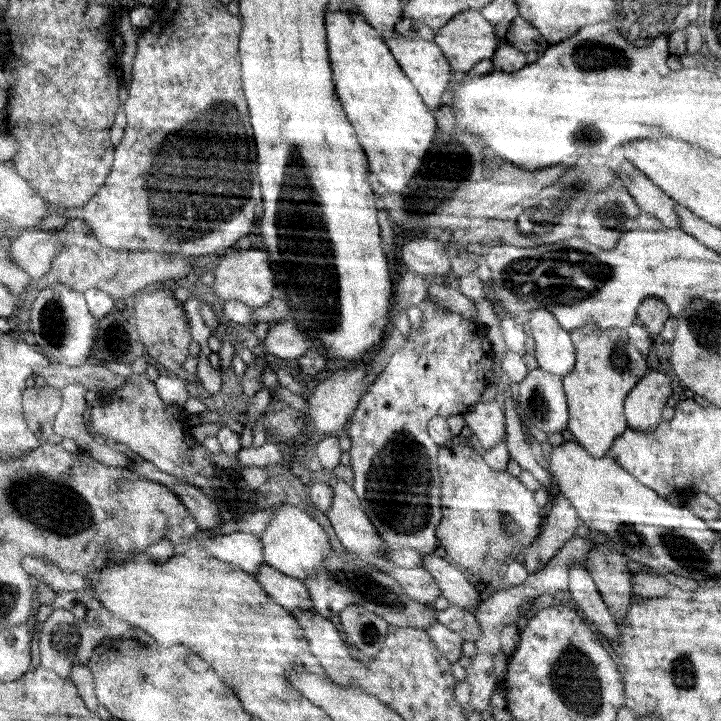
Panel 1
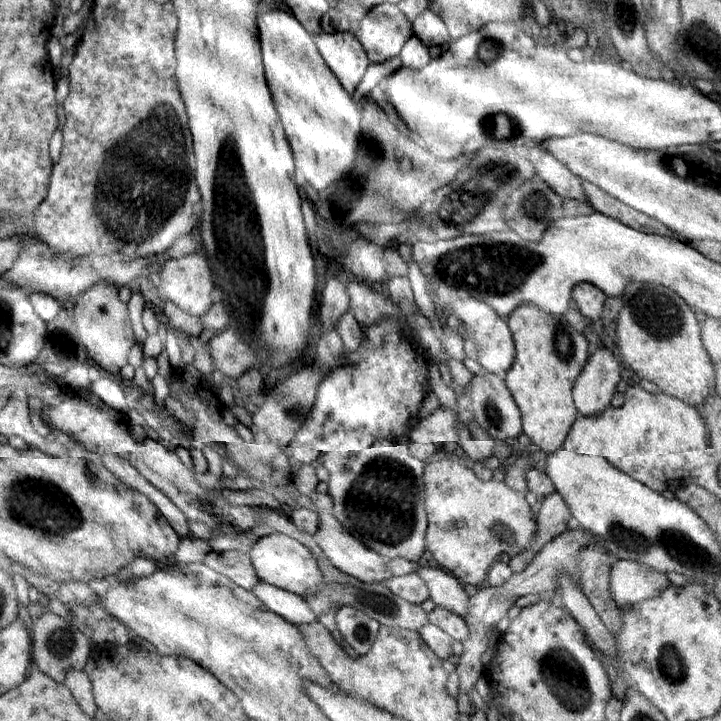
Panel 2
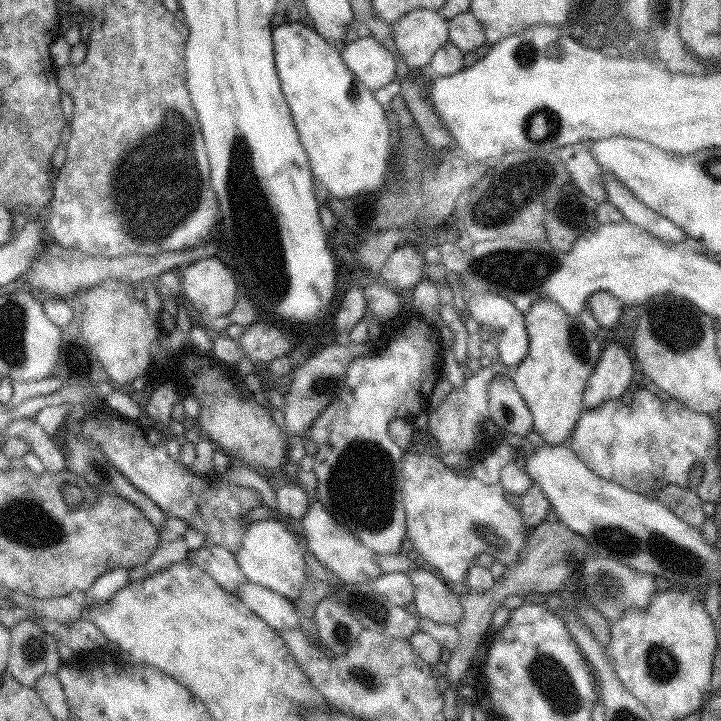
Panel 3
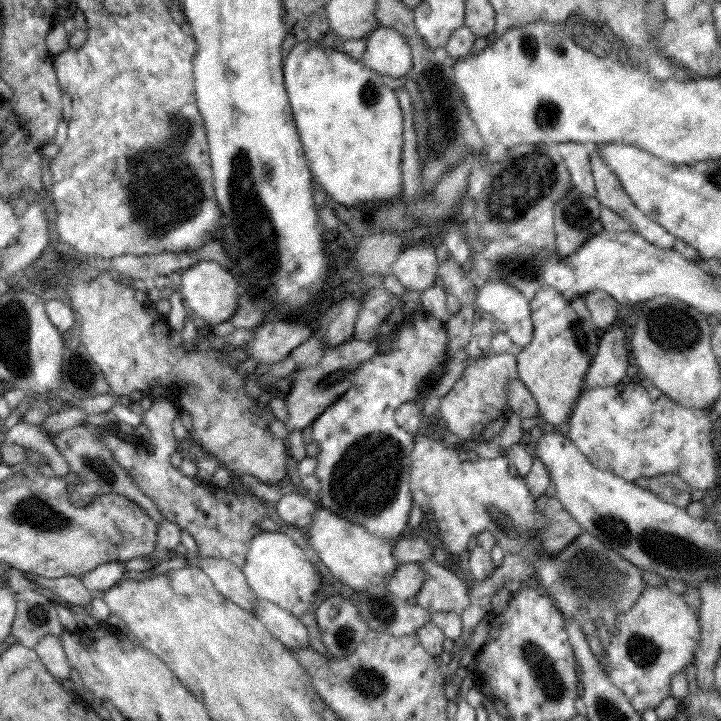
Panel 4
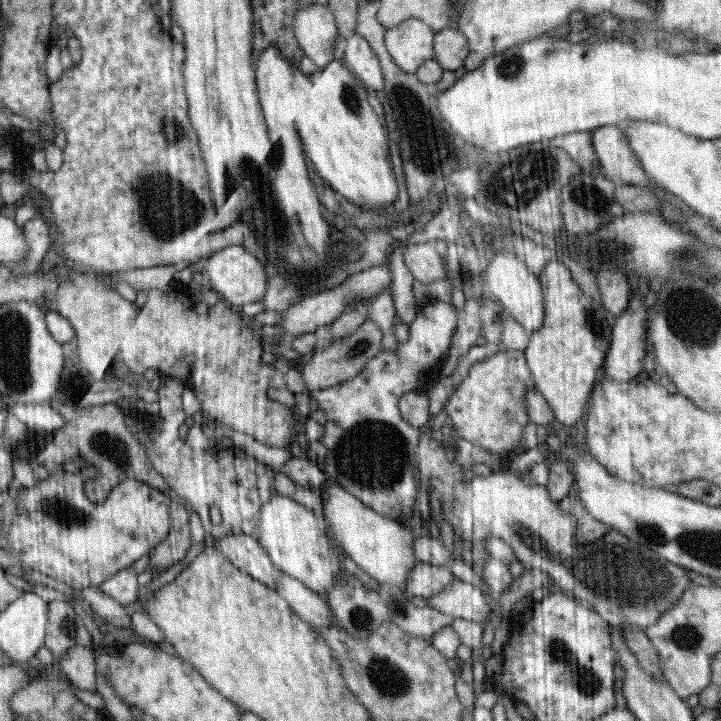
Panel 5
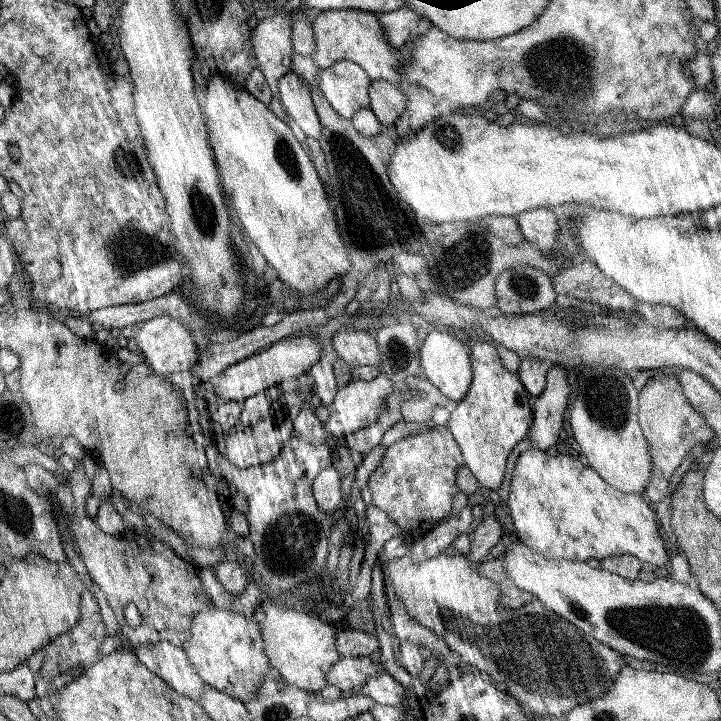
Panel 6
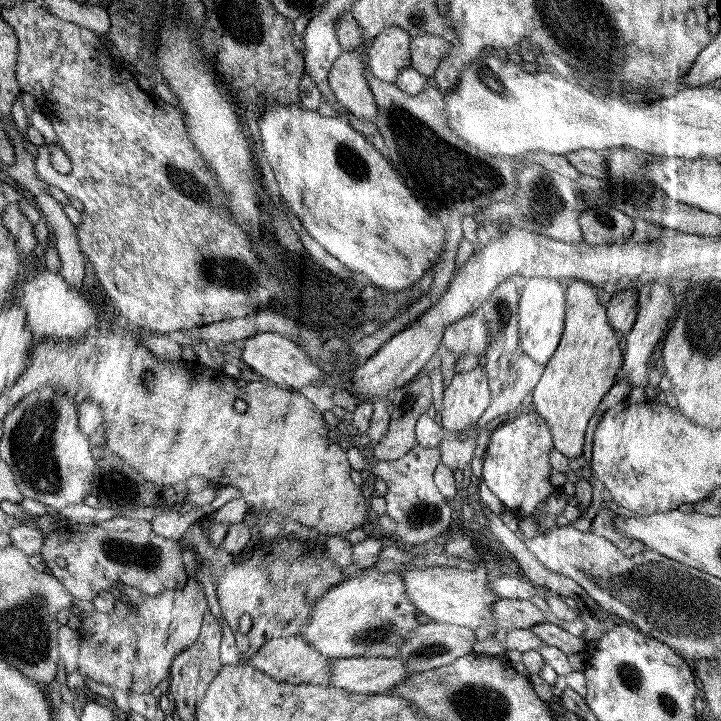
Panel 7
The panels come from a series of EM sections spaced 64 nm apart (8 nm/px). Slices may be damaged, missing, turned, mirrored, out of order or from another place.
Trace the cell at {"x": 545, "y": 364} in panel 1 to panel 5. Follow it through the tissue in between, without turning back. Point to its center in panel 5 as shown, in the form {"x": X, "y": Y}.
{"x": 509, "y": 280}

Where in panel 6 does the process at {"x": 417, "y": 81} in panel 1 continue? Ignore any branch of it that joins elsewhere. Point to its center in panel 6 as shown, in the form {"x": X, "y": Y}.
{"x": 296, "y": 95}

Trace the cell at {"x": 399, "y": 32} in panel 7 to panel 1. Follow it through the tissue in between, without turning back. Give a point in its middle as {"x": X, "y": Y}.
{"x": 467, "y": 38}

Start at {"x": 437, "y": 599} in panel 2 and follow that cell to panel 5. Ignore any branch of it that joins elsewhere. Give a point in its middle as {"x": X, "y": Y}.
{"x": 464, "y": 601}

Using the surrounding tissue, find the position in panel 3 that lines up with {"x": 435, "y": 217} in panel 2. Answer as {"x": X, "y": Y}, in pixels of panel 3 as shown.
{"x": 465, "y": 220}

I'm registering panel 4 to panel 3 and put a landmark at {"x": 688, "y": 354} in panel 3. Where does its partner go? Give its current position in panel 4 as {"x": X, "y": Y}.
{"x": 680, "y": 350}

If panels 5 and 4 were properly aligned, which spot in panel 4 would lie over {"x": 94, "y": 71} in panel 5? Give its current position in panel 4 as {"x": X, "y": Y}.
{"x": 99, "y": 50}

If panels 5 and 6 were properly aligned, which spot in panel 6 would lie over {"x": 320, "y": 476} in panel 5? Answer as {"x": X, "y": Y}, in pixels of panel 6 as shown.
{"x": 243, "y": 578}

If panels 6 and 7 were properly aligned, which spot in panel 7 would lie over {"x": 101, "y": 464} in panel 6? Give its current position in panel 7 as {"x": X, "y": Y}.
{"x": 235, "y": 483}

